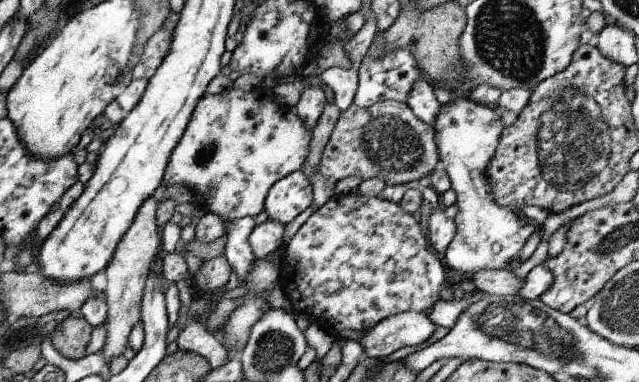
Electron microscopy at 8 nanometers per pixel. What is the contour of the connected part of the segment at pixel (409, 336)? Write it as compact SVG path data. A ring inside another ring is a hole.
M405 311L382 321L375 323L375 326L369 327L362 332L362 338L357 341L363 347L363 355L367 361L371 361L377 355L383 356L404 346L417 346L425 342L432 334L435 324L429 318L417 311Z

